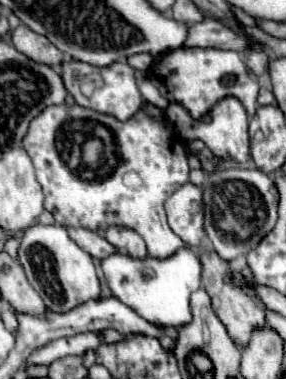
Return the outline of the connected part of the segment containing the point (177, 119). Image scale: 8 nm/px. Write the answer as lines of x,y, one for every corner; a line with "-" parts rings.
223,99
221,103
217,103
211,111
211,121
209,123
199,123
193,121
191,115
187,115
187,111
183,107
179,107
177,103
171,103
167,107
167,119
173,125
175,133
181,139
201,139
209,151
225,161
233,161
233,163
247,163
251,159
249,153
249,133
247,133
247,113
243,111
243,105
237,99

